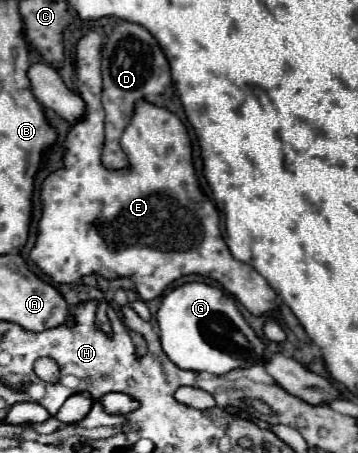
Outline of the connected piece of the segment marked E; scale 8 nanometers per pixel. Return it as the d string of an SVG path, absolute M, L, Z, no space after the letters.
M89 32L77 44L77 84L79 94L87 104L87 114L67 134L65 140L65 168L51 174L43 182L41 200L43 214L39 220L39 236L31 258L37 266L59 284L73 284L87 274L101 274L103 278L127 276L135 282L139 296L147 302L163 294L163 290L183 274L201 274L217 280L229 294L233 294L253 316L263 316L279 310L277 294L267 280L249 264L231 256L223 236L221 220L215 204L203 194L193 166L193 146L185 124L165 108L149 102L137 102L135 114L121 136L121 148L129 156L131 168L125 172L107 170L101 164L101 140L105 140L105 112L101 106L101 44L97 32Z

